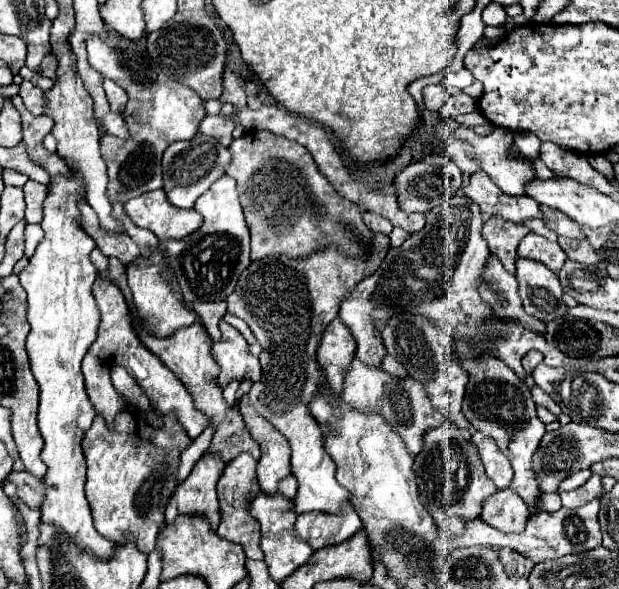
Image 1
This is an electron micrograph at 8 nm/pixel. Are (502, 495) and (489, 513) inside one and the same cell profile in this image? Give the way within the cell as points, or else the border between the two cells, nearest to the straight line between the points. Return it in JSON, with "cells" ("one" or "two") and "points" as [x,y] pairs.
{"cells":"one","points":[[495,503]]}

